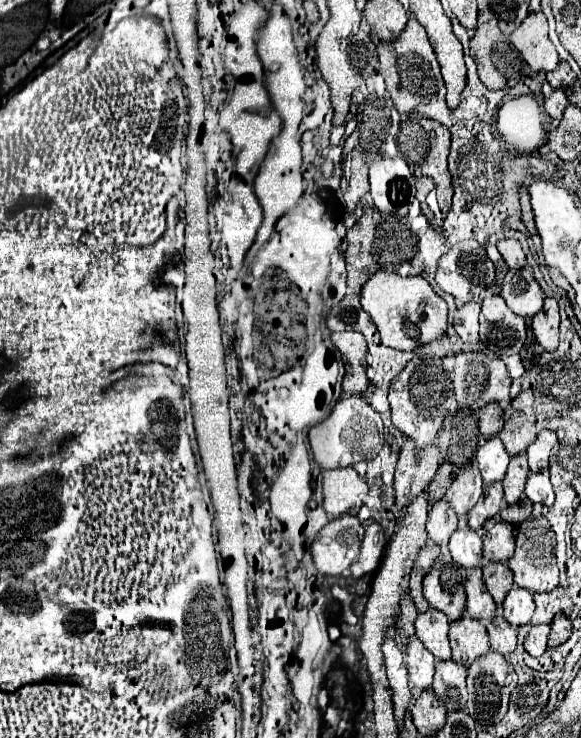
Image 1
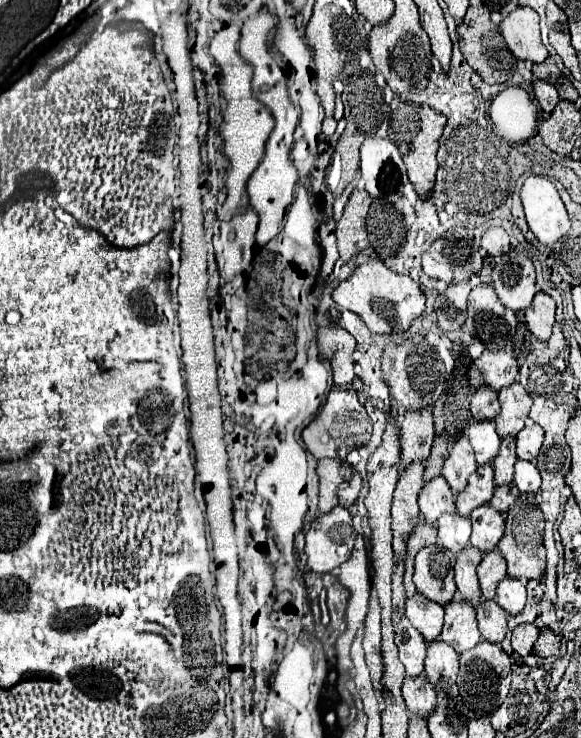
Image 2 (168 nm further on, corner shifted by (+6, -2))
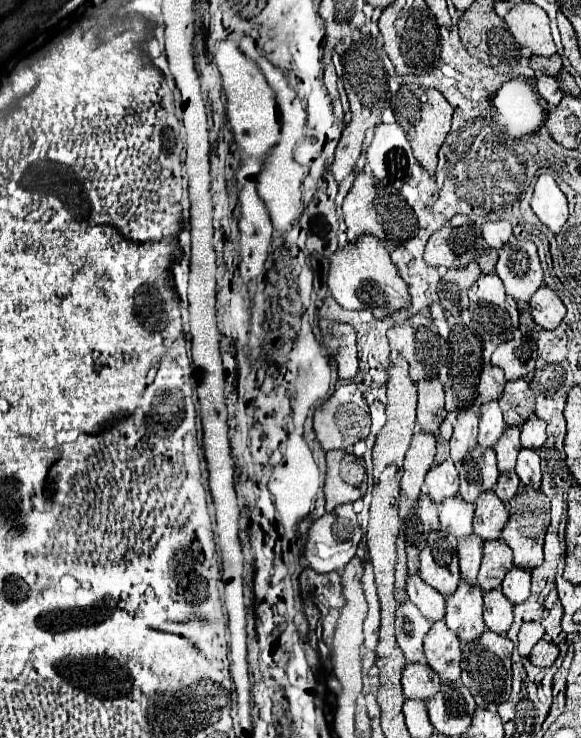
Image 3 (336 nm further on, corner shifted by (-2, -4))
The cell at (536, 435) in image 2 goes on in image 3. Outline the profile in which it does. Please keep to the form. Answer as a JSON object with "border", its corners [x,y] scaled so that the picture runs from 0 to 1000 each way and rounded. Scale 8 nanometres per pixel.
{"border":[[[917,561],[917,564],[897,577],[897,604],[900,604],[900,607],[914,607],[914,610],[928,610],[938,596],[941,596],[938,572]]]}

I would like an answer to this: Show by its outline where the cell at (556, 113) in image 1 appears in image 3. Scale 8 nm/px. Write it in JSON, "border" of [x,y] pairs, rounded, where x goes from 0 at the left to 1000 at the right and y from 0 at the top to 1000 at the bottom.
{"border":[[[928,103],[921,108],[921,117],[924,117],[924,125],[931,127],[931,133],[938,136],[941,146],[955,146],[962,141],[969,125],[966,125],[966,119],[959,114],[959,106],[952,106],[952,103]]]}

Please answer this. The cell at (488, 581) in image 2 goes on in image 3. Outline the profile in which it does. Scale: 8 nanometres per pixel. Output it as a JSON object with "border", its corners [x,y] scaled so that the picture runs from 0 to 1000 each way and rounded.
{"border":[[[862,729],[835,734],[828,772],[824,772],[824,783],[821,783],[824,797],[831,802],[859,797],[869,783],[869,775],[876,770],[883,770],[883,753],[880,753],[876,740],[869,740],[869,734],[862,734]]]}

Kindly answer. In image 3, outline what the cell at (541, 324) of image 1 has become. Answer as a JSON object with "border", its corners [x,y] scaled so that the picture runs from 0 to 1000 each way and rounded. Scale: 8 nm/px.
{"border":[[[938,385],[931,388],[931,393],[924,393],[924,398],[917,398],[917,404],[910,407],[910,415],[914,415],[917,434],[941,447],[959,444],[972,428],[972,415],[966,404]]]}

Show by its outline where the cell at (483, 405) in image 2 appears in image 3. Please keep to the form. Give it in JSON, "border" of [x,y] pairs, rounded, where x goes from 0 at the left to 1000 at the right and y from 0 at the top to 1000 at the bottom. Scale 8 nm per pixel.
{"border":[[[831,493],[824,520],[821,520],[821,534],[828,537],[828,545],[859,542],[866,534],[866,523],[869,523],[869,512],[862,501],[855,501],[855,496],[849,493]]]}

